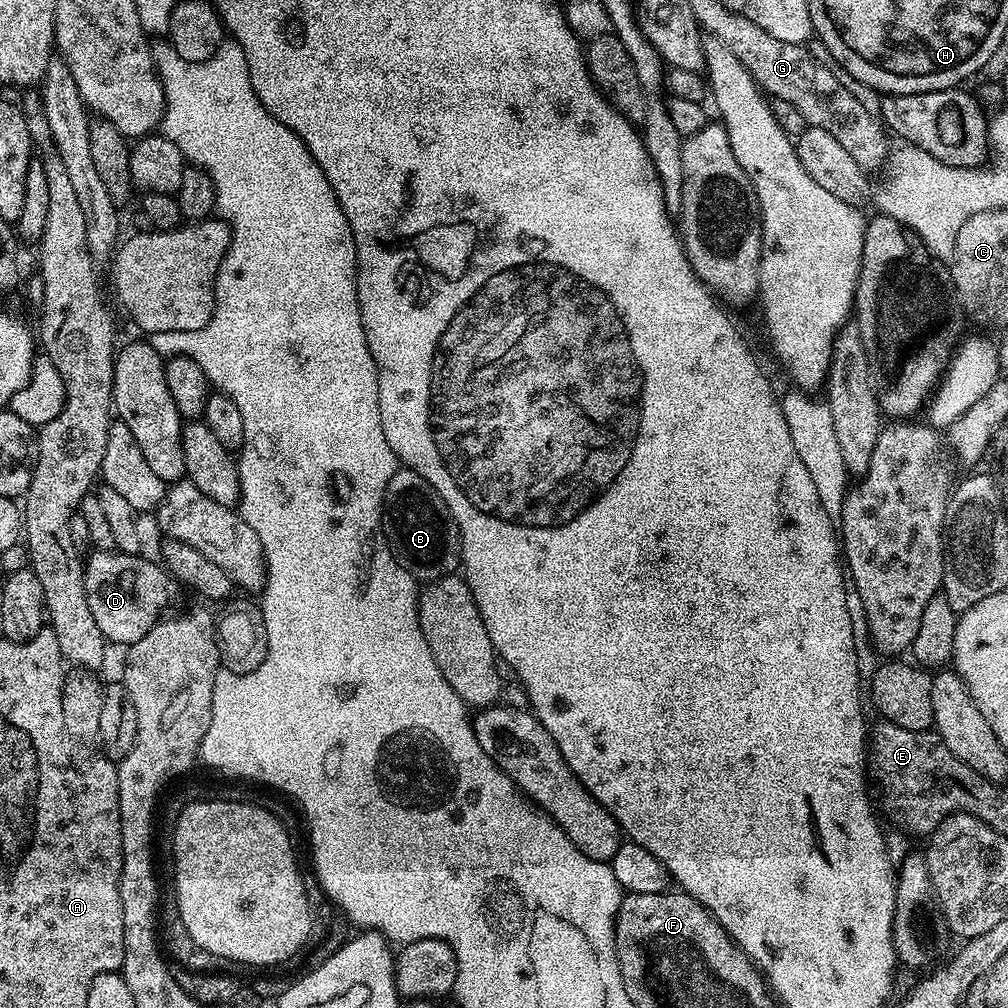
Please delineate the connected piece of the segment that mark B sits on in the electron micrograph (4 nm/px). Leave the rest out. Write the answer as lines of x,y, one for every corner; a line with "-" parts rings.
397,467
384,491
384,511
380,513
384,536
397,564
410,573
413,581
427,582
453,575
461,567
460,531
442,498
414,470

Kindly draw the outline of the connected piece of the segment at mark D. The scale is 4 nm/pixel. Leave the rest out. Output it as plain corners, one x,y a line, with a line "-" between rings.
125,552
87,553
84,560
84,585
86,586
86,602
90,606
90,614
94,614
94,622
98,622
98,630
109,645
121,644
127,646
138,642
160,619
169,611
168,608
176,600
177,581
173,580
169,569
152,560
147,560
144,554
131,556

